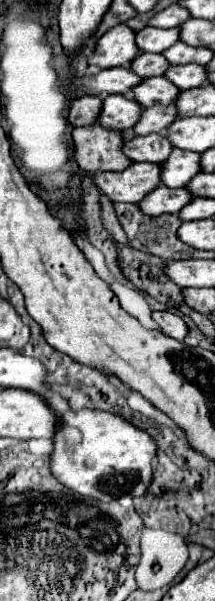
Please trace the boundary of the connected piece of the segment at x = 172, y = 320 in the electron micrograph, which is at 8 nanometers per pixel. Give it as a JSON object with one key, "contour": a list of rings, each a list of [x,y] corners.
{"contour":[[[153,311],[153,319],[161,325],[165,335],[169,335],[177,341],[183,341],[187,337],[187,325],[179,315],[167,313],[167,311]]]}

